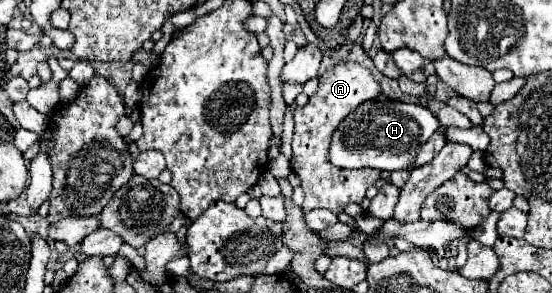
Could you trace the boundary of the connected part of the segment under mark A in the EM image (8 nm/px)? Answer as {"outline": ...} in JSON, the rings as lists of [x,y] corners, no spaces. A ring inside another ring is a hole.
{"outline":[[[338,63],[320,75],[318,91],[308,99],[306,107],[294,113],[294,137],[292,137],[292,171],[300,177],[300,187],[304,189],[302,209],[328,209],[332,213],[342,213],[348,203],[362,203],[366,189],[380,179],[378,169],[342,169],[330,163],[328,149],[334,131],[340,121],[348,117],[364,101],[374,101],[380,95],[380,83],[374,75],[360,63]]]}

